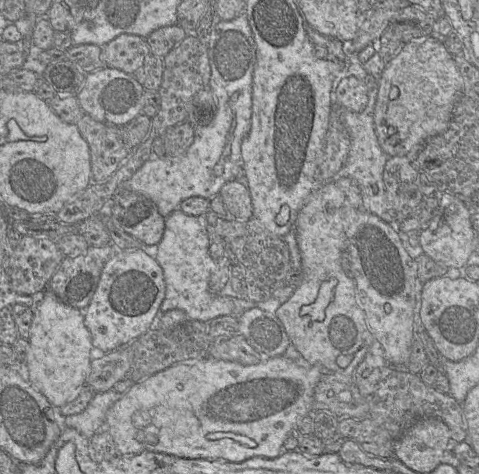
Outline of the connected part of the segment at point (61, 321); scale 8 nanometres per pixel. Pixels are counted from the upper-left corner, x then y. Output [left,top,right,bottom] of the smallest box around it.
[26,289,92,409]

